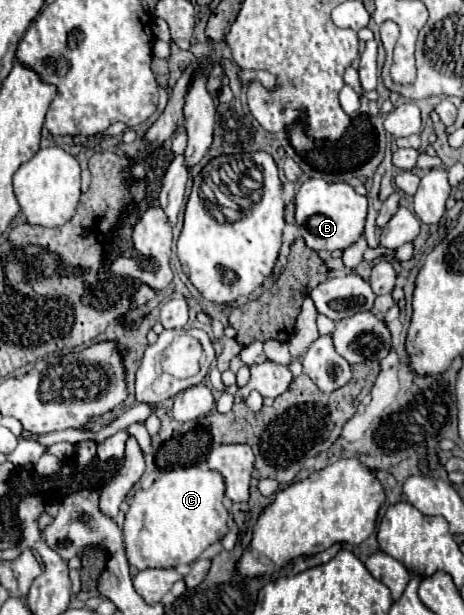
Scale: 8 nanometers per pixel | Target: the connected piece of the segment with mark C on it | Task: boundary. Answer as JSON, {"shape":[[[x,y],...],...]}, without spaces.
{"shape":[[[196,462],[190,466],[180,466],[164,470],[164,474],[154,480],[146,490],[138,490],[130,498],[130,510],[124,520],[124,548],[130,566],[136,570],[146,568],[174,568],[180,564],[192,564],[210,544],[222,540],[228,532],[228,510],[224,506],[224,476],[206,466],[206,462]]]}

